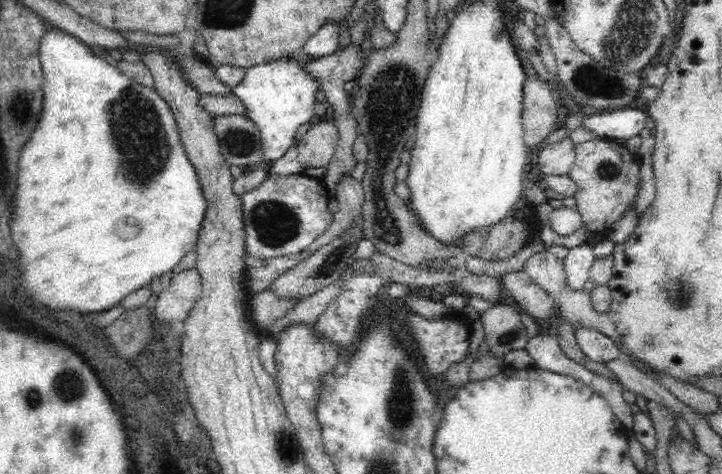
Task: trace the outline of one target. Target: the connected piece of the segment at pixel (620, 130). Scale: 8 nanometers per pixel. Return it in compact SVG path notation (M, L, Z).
M618 108L601 115L591 115L584 118L582 126L594 130L595 138L616 139L639 136L645 129L646 111Z

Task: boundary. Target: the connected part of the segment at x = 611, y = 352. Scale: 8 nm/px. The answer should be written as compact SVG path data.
M578 328L575 331L575 337L578 345L591 361L597 363L608 362L619 356L619 350L614 346L614 343L597 330Z

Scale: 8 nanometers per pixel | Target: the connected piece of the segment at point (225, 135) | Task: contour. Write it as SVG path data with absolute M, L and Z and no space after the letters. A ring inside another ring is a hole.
M240 115L215 117L222 155L232 166L249 167L264 160L262 133L254 120Z

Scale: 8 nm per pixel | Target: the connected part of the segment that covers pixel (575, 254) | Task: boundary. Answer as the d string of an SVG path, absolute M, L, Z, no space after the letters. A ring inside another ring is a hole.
M587 242L568 249L568 254L563 258L564 270L568 275L568 285L572 290L582 290L589 281L589 270L595 258L593 247Z

